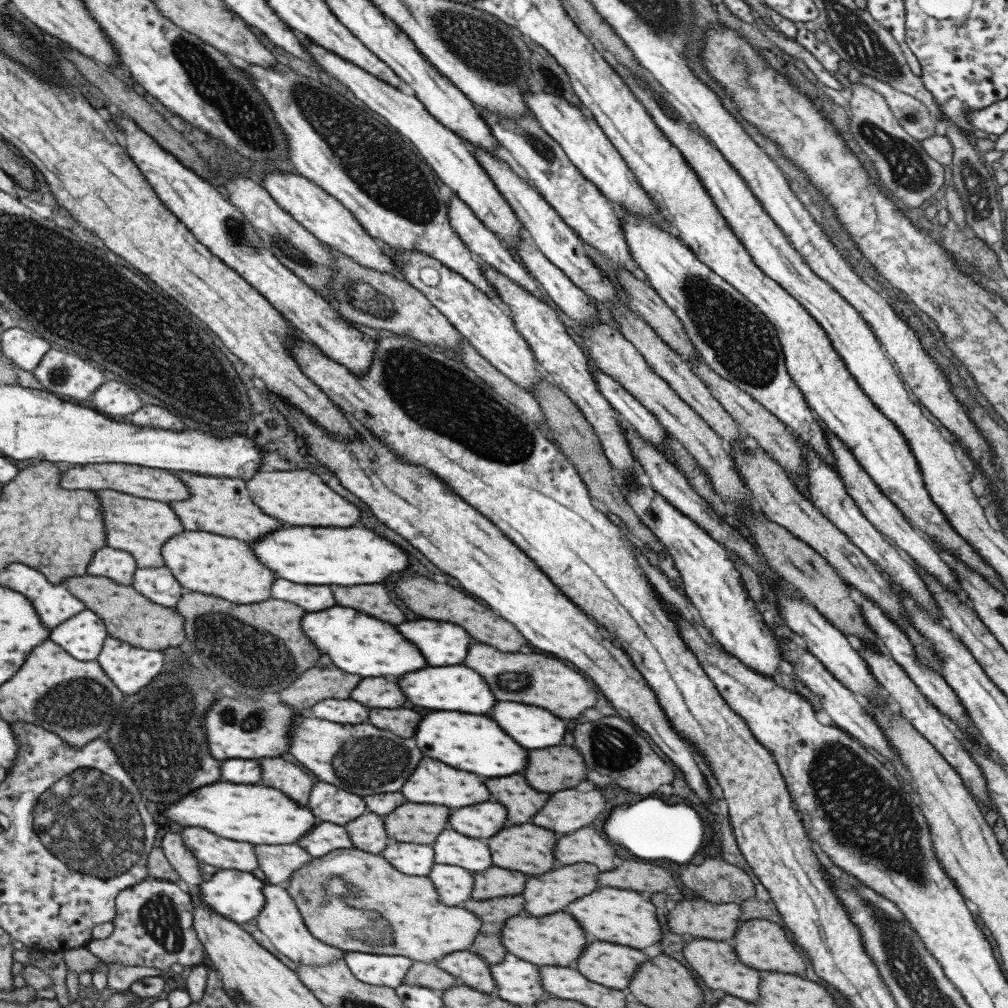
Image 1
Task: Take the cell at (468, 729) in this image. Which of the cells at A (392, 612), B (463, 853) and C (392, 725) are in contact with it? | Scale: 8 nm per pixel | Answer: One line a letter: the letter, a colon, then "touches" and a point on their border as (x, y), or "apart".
A: apart
B: apart
C: touches (416, 726)

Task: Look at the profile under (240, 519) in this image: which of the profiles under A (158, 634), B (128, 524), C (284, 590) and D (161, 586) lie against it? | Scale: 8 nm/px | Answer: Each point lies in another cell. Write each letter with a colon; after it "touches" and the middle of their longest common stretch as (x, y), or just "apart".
A: apart
B: touches (176, 515)
C: apart
D: apart

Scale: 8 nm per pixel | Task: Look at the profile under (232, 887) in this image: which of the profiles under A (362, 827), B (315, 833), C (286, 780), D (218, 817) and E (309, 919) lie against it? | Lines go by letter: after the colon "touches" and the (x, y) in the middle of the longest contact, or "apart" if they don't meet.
A: apart
B: apart
C: apart
D: apart
E: apart

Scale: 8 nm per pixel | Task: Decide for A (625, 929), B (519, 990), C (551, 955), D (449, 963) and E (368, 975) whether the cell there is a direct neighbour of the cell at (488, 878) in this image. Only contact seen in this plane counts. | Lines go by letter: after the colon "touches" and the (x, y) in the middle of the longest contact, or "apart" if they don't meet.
A: apart
B: apart
C: apart
D: apart
E: apart

